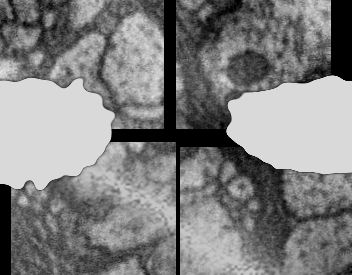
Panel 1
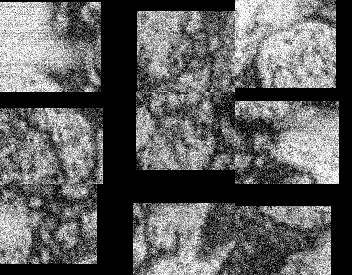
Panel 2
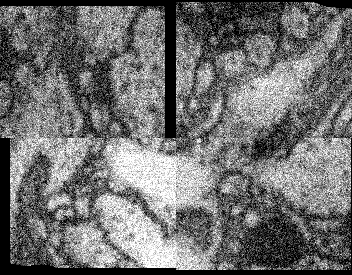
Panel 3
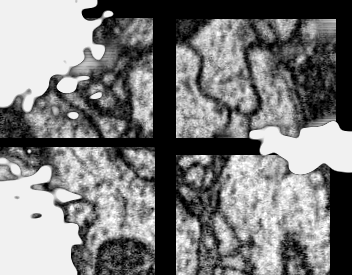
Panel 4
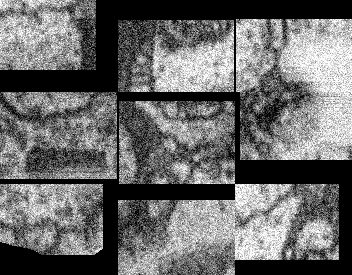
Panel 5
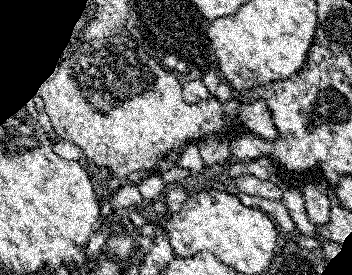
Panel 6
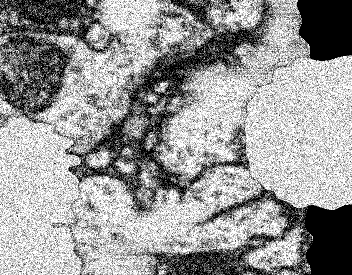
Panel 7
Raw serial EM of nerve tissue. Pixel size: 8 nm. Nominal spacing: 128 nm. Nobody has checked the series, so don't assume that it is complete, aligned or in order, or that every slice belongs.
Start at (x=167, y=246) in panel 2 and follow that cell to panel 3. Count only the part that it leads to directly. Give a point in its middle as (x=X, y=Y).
(x=295, y=23)

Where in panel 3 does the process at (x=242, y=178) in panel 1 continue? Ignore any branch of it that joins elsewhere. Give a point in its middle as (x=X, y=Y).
(x=235, y=186)

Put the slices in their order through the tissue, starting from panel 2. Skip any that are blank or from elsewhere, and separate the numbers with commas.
2, 3, 4, 7, 6, 5, 1

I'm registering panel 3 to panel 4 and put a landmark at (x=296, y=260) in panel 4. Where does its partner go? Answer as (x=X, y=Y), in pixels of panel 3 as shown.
(x=29, y=205)

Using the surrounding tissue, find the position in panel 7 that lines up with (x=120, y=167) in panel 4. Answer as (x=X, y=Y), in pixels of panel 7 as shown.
(x=138, y=79)

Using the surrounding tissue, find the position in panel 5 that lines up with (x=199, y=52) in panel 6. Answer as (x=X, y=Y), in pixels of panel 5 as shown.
(x=88, y=22)

